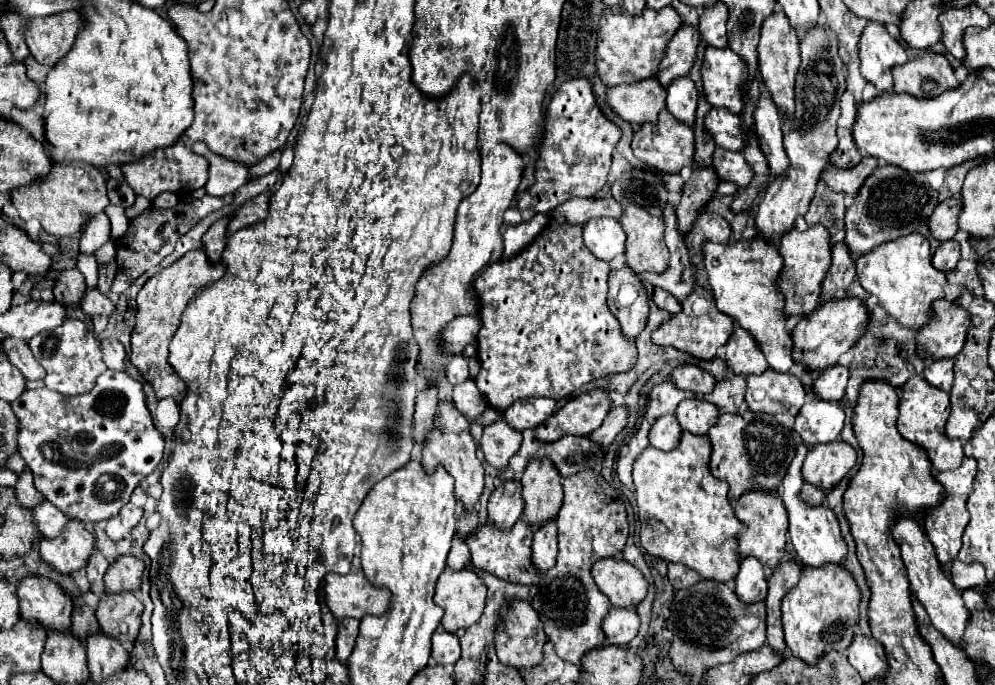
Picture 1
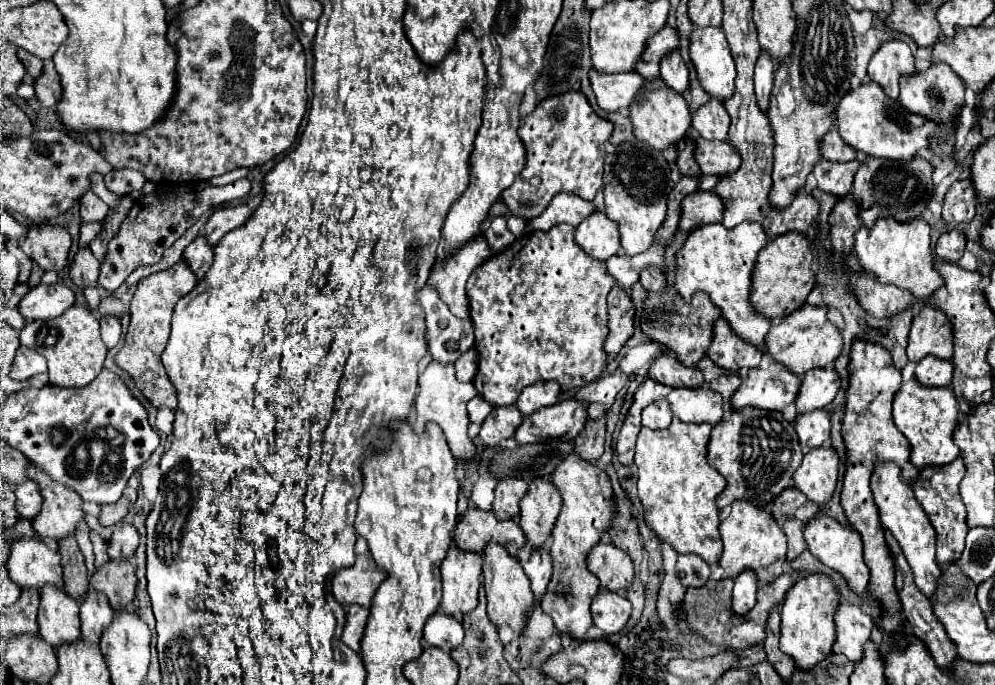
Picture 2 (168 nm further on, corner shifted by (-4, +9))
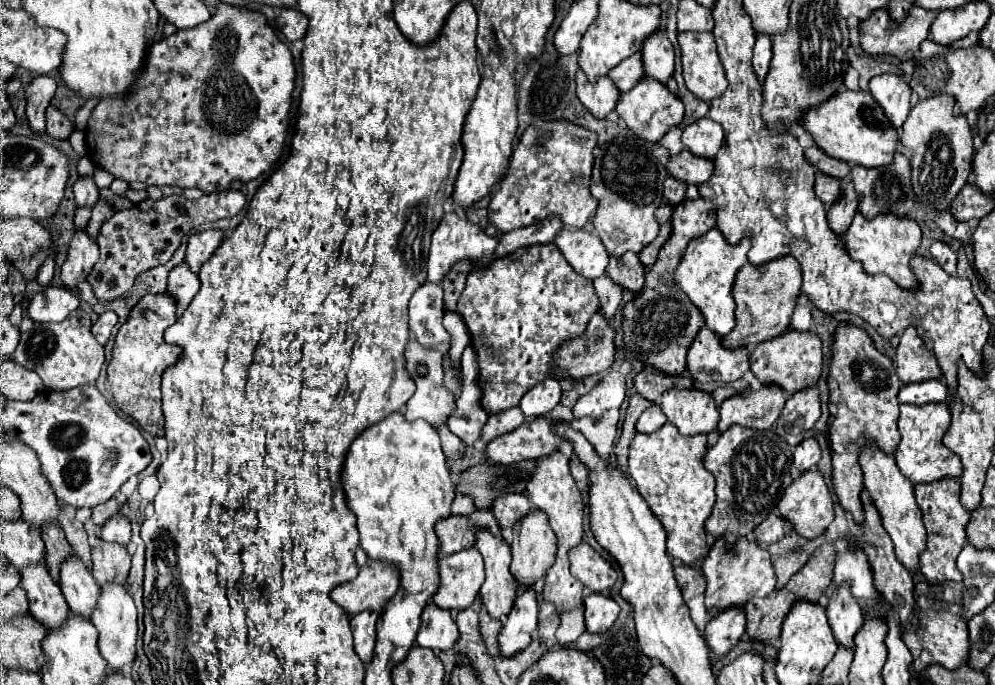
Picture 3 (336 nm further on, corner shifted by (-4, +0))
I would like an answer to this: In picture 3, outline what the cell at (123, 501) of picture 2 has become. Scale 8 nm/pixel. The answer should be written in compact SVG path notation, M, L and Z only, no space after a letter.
M112 498L112 500L108 500L108 502L104 502L104 504L96 506L96 508L92 508L92 522L96 526L104 526L106 520L112 518L112 514L120 512L120 508L122 508L122 504L116 498Z

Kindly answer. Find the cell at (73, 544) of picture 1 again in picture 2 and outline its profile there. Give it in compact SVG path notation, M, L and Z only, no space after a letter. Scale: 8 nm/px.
M28 461L26 469L28 479L32 479L42 495L42 509L32 519L34 531L42 539L58 541L66 535L74 535L78 523L84 519L84 513L80 509L82 499L76 495L76 491L52 481L40 467Z

